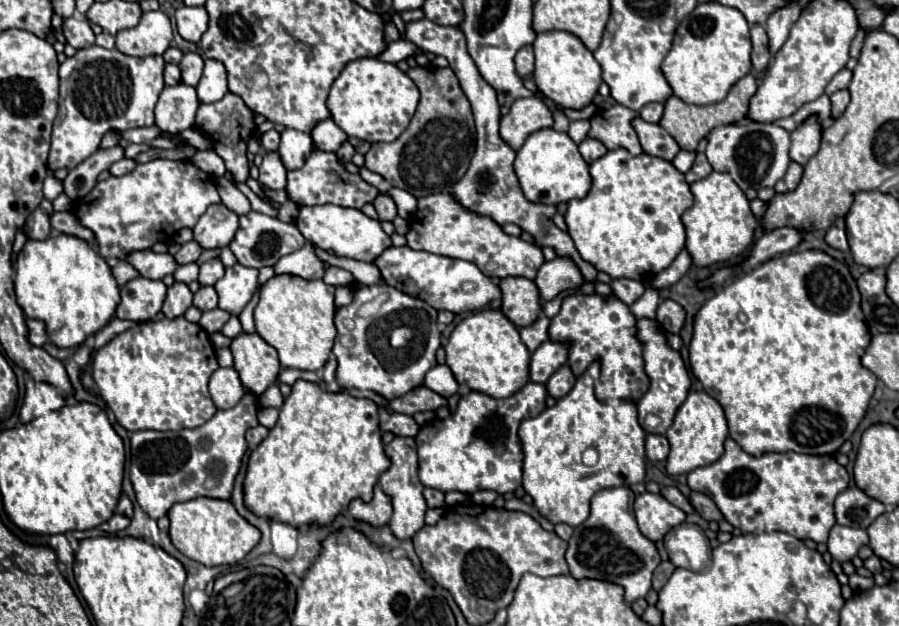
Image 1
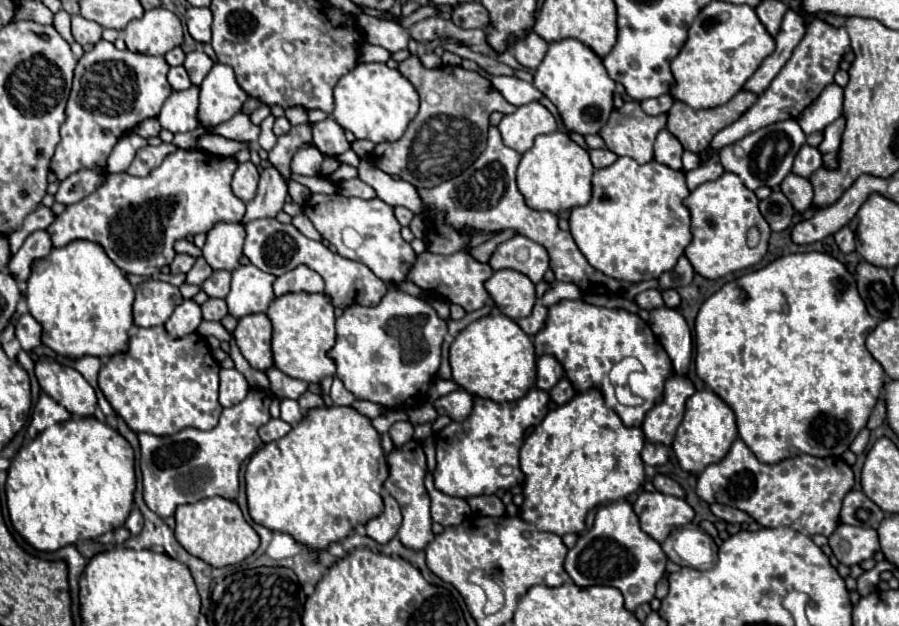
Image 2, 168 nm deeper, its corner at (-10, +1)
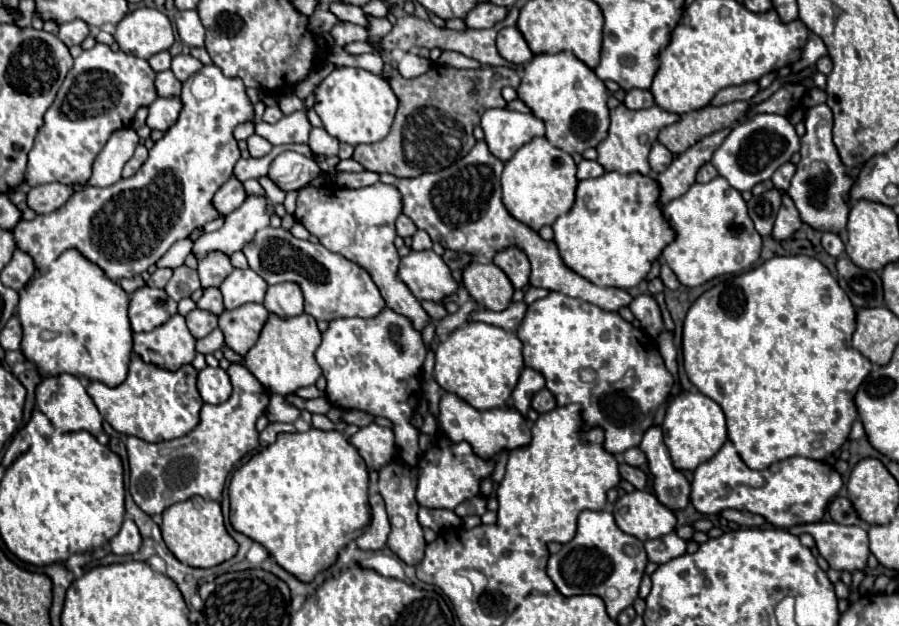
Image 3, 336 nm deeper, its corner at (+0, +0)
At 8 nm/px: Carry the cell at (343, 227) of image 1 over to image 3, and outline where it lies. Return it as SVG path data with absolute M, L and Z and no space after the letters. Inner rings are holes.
M335 184L319 186L319 188L303 188L297 196L295 220L301 222L319 242L331 250L341 254L343 258L355 262L365 268L373 282L377 284L387 308L407 316L417 330L429 322L427 312L421 308L419 300L409 292L407 284L397 276L399 254L393 244L395 240L395 220L401 212L401 194L395 186L389 184L373 184L359 190L347 190Z

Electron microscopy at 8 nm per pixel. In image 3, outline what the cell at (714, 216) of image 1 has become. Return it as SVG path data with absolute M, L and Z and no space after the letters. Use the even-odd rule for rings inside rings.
M723 176L707 184L693 184L683 196L665 204L663 210L677 232L677 238L663 250L663 260L681 284L689 288L701 286L721 274L739 274L757 262L761 236L753 228L741 192L731 188Z

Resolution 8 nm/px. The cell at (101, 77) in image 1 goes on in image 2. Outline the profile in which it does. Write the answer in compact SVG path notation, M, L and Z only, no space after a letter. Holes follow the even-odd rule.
M99 41L93 51L85 53L77 67L75 67L75 79L71 87L71 95L65 109L65 123L61 125L61 141L55 149L55 155L51 157L51 171L57 175L59 181L69 177L71 173L77 173L81 169L99 169L107 161L107 155L115 147L121 135L135 129L143 119L157 117L165 99L171 95L171 87L167 83L167 71L169 65L163 57L151 57L143 53L133 53L129 49L119 51L109 41Z

